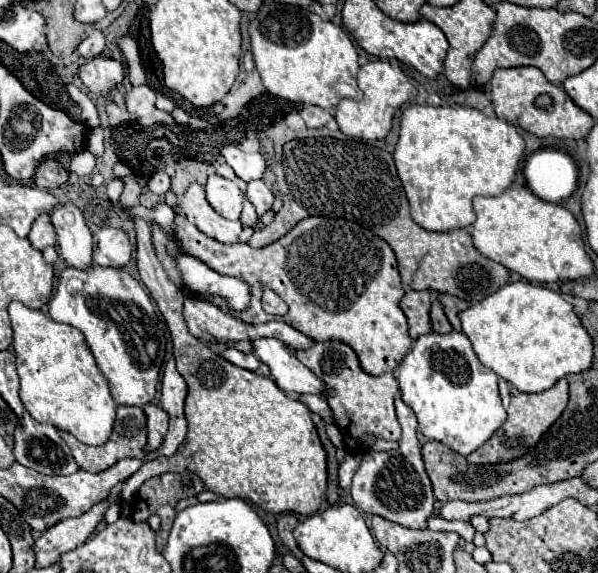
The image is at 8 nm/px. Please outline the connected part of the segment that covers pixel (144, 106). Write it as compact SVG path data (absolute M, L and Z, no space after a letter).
M148 85L132 87L132 91L126 93L126 107L128 107L130 122L144 127L176 125L170 113L154 107L154 101L156 101L156 93Z

